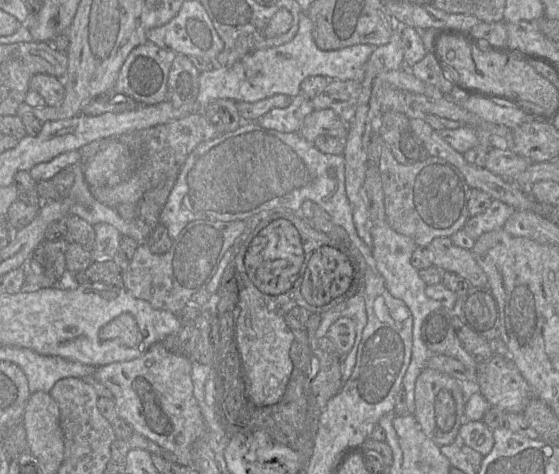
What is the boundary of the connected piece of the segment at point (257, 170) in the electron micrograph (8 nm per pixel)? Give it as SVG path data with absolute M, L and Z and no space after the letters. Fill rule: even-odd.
M257 121L246 122L248 123L234 131L223 133L194 148L178 174L161 211L159 223L165 226L169 237L174 240L187 224L195 220L247 220L262 211L290 211L300 214L305 200L311 200L326 210L334 224L347 231L350 238L348 251L357 261L363 275L363 286L354 296L323 313L315 333L315 338L326 336L329 327L342 317L355 322L355 340L342 362L343 386L352 374L358 346L367 323L364 274L368 253L371 253L371 248L358 240L352 210L349 212L346 188L344 195L345 158L343 155L321 152L314 143L305 140L298 132L281 133L266 129ZM333 171L342 172L342 191L334 190Z

